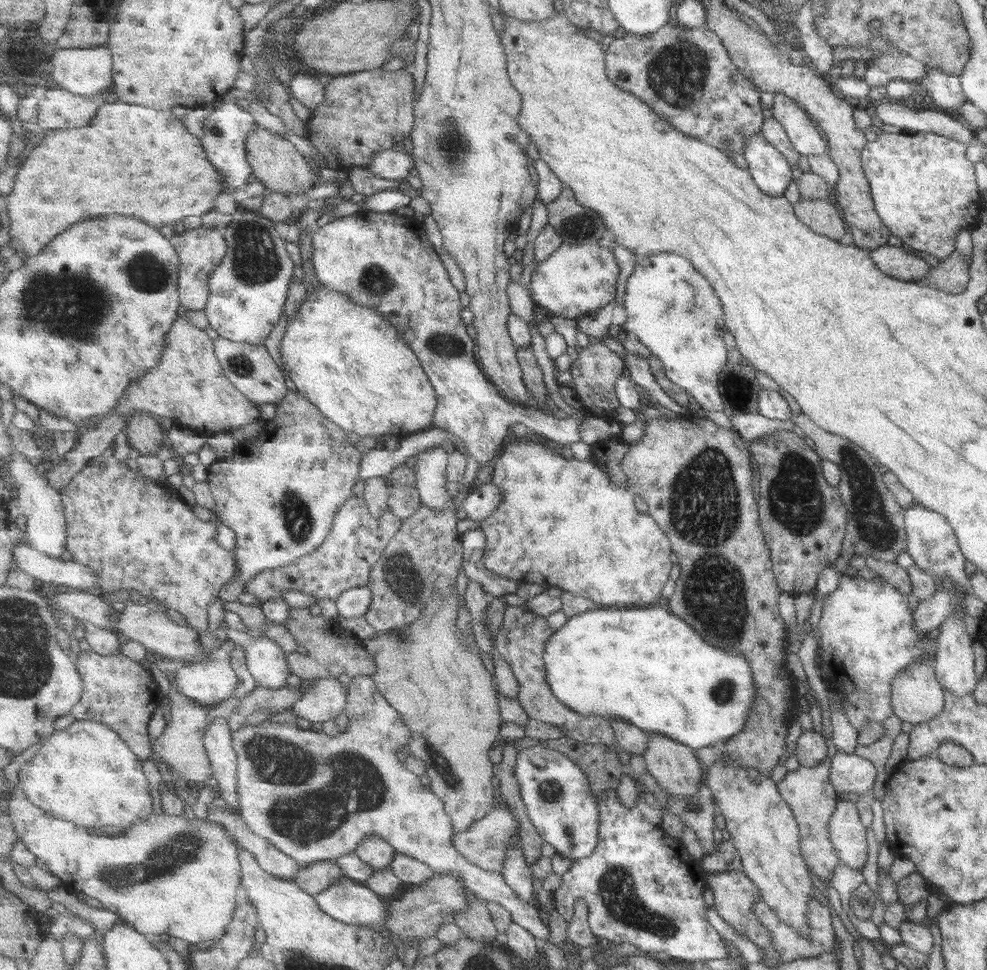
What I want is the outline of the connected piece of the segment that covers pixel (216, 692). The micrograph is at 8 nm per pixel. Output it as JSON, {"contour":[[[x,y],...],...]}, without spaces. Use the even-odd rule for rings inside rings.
{"contour":[[[228,640],[219,649],[215,649],[214,654],[207,661],[197,662],[180,668],[175,672],[177,681],[172,688],[204,706],[214,706],[232,699],[241,683],[239,674],[232,666],[235,643],[235,641]]]}

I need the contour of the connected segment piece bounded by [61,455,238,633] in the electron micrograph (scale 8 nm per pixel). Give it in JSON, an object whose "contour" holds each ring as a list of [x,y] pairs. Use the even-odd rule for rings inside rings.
{"contour":[[[100,455],[78,473],[70,486],[62,491],[69,522],[68,558],[88,565],[98,573],[100,591],[121,593],[138,591],[147,601],[155,600],[164,609],[178,610],[190,627],[209,632],[210,612],[214,603],[222,599],[226,585],[238,577],[234,552],[226,550],[217,537],[219,522],[201,520],[184,500],[179,489],[136,473],[125,462],[113,456]]]}

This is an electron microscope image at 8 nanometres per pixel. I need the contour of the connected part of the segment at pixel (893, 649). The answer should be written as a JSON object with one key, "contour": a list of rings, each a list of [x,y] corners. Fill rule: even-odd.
{"contour":[[[844,574],[836,590],[823,601],[822,617],[817,627],[820,638],[818,638],[815,667],[825,686],[839,693],[845,715],[859,732],[870,721],[881,723],[894,715],[891,698],[894,692],[891,686],[893,678],[904,667],[909,667],[918,659],[928,659],[932,666],[935,662],[937,645],[935,639],[926,638],[928,633],[920,633],[914,627],[914,611],[908,609],[907,596],[902,595],[878,576],[874,576],[874,581],[868,581],[859,575]]]}

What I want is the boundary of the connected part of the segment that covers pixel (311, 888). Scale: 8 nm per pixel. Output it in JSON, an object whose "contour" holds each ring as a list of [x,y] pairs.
{"contour":[[[324,860],[310,866],[301,867],[296,882],[306,892],[317,897],[325,890],[328,890],[335,883],[335,880],[344,877],[344,871],[338,861]]]}

